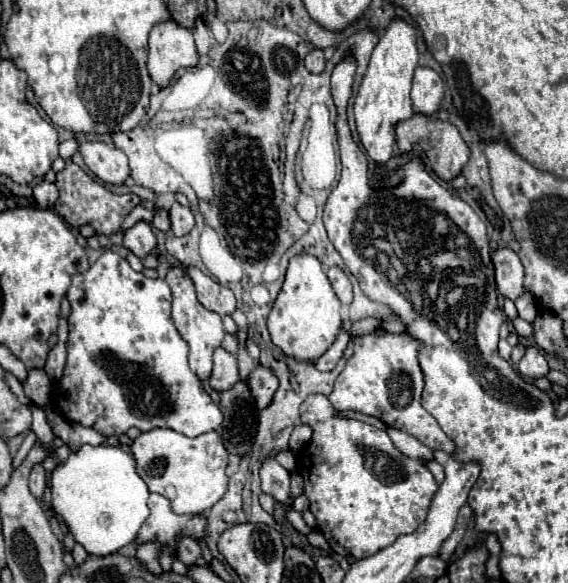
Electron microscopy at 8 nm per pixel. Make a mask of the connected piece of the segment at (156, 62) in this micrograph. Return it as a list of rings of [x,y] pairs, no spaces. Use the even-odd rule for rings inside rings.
[[[169,20],[151,30],[147,70],[159,88],[167,88],[179,68],[191,68],[197,66],[197,62],[199,56],[193,34],[187,28]]]

